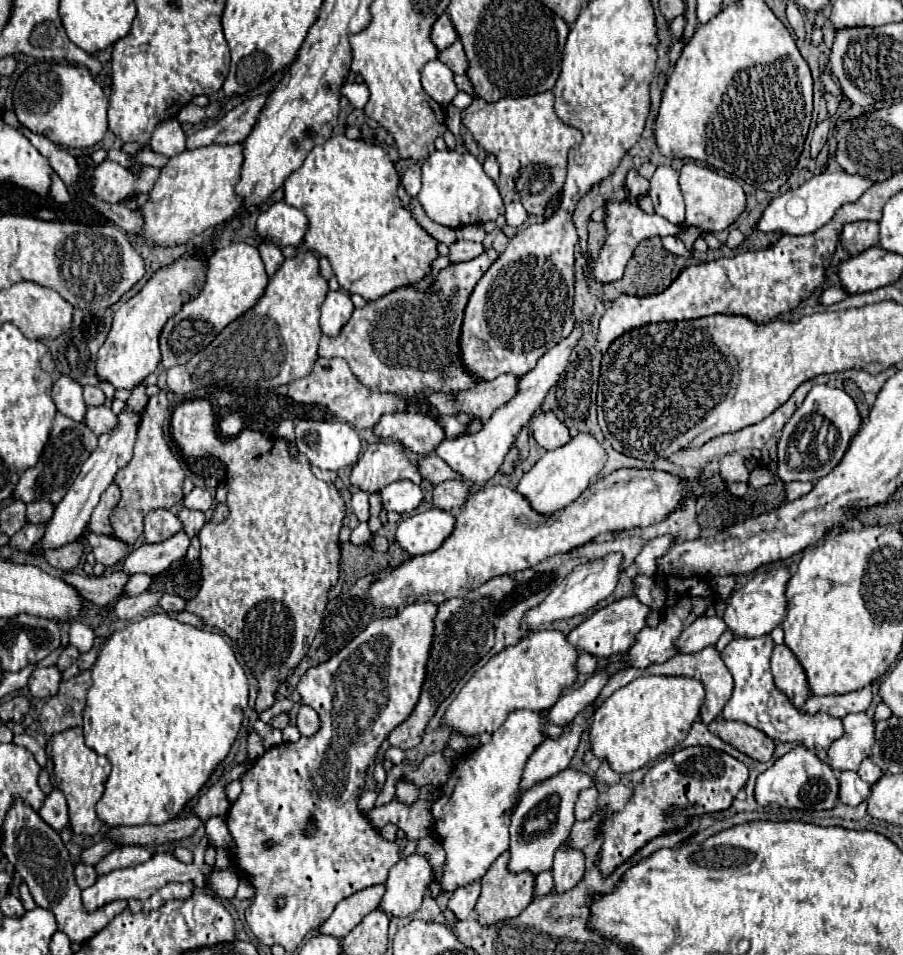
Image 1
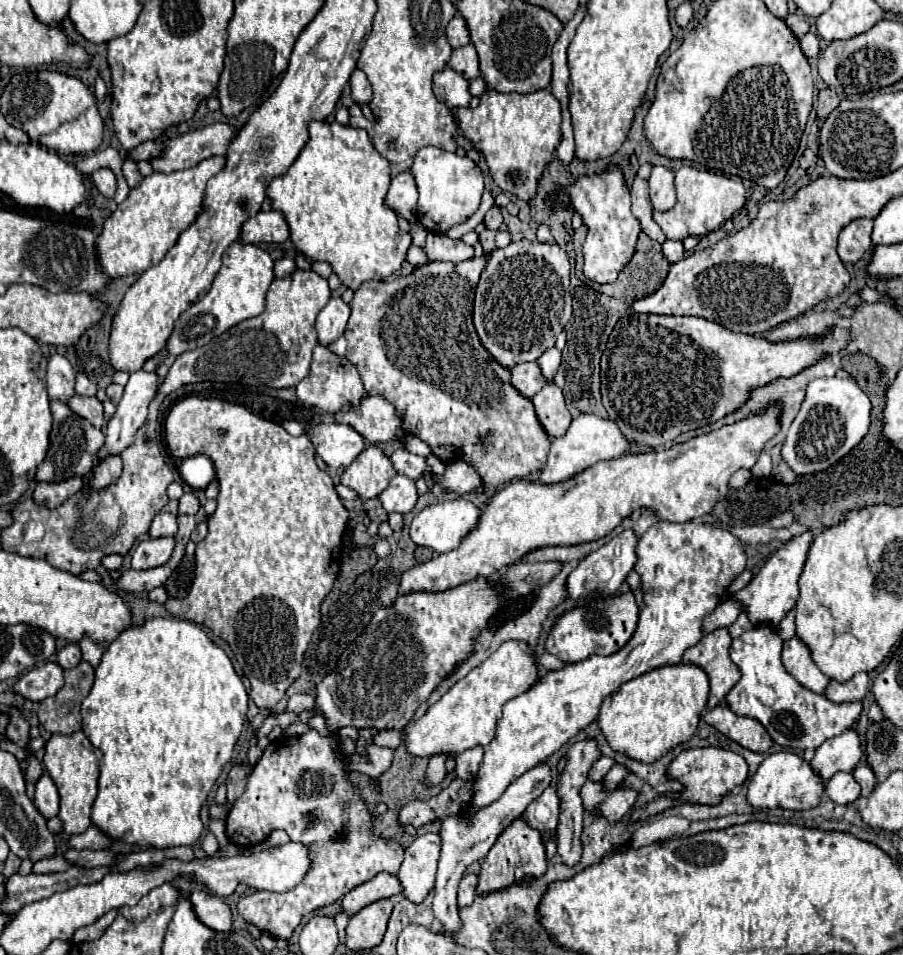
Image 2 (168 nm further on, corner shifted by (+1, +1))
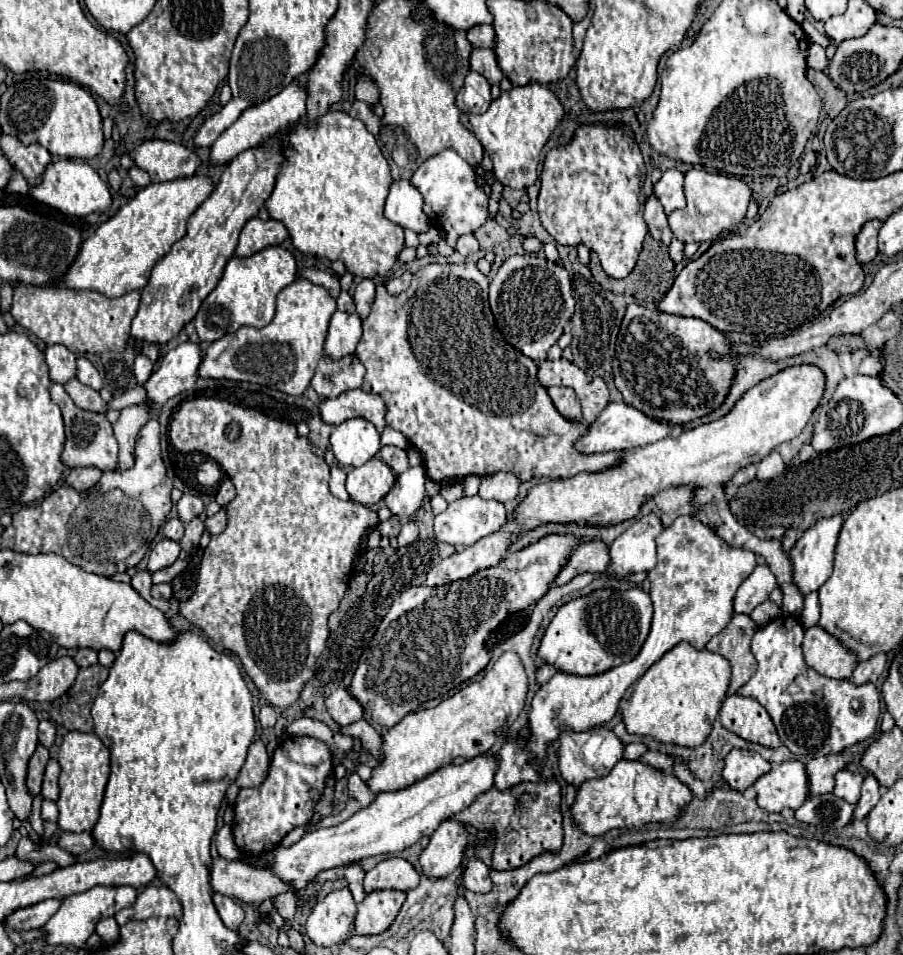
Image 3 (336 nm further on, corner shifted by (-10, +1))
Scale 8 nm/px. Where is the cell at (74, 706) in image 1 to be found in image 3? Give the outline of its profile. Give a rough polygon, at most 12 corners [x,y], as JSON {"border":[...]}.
{"border":[[81,668],[71,690],[53,702],[55,724],[93,732],[91,706],[109,668]]}

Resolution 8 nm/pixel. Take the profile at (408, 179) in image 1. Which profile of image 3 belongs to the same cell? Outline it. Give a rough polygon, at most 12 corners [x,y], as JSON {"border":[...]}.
{"border":[[411,180],[391,184],[385,216],[419,234],[429,230]]}

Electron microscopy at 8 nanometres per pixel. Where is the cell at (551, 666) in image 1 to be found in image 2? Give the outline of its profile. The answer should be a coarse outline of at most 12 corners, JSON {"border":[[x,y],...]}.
{"border":[[504,642],[402,730],[408,754],[486,746],[502,706],[536,682]]}

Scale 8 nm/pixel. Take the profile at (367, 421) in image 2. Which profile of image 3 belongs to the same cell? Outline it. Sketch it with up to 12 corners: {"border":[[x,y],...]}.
{"border":[[361,388],[321,402],[333,426],[365,418],[383,432],[387,406]]}

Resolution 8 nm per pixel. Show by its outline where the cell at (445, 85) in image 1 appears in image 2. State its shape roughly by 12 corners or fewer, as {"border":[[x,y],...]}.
{"border":[[450,66],[434,74],[434,94],[452,110],[472,100],[468,80]]}

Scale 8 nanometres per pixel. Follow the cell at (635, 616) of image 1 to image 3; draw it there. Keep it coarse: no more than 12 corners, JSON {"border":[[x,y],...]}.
{"border":[[595,590],[557,610],[539,656],[561,672],[629,662],[649,594]]}

